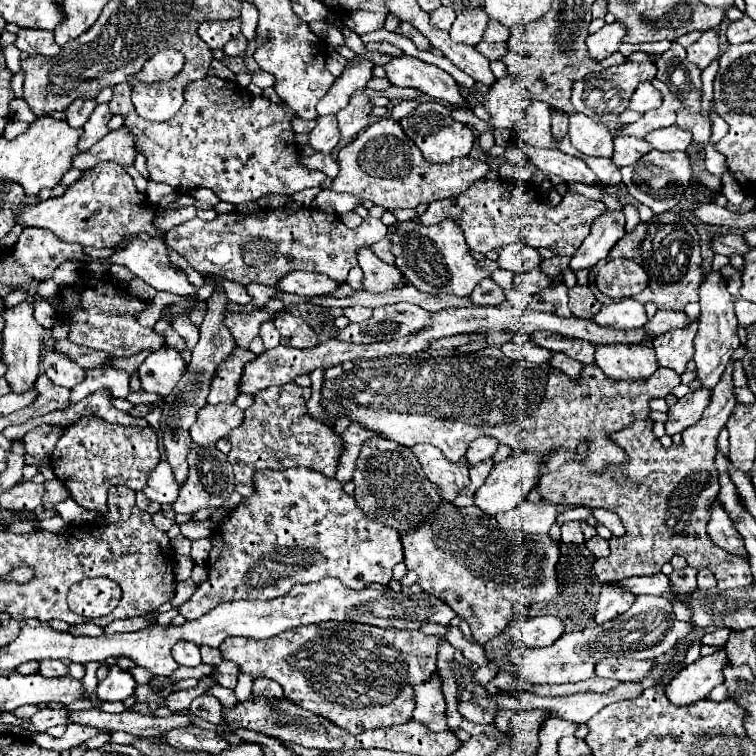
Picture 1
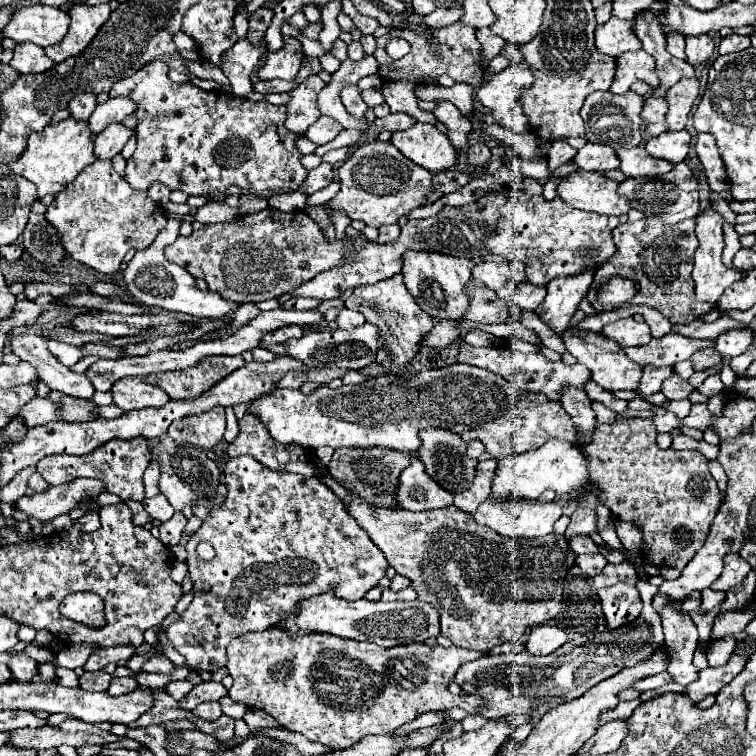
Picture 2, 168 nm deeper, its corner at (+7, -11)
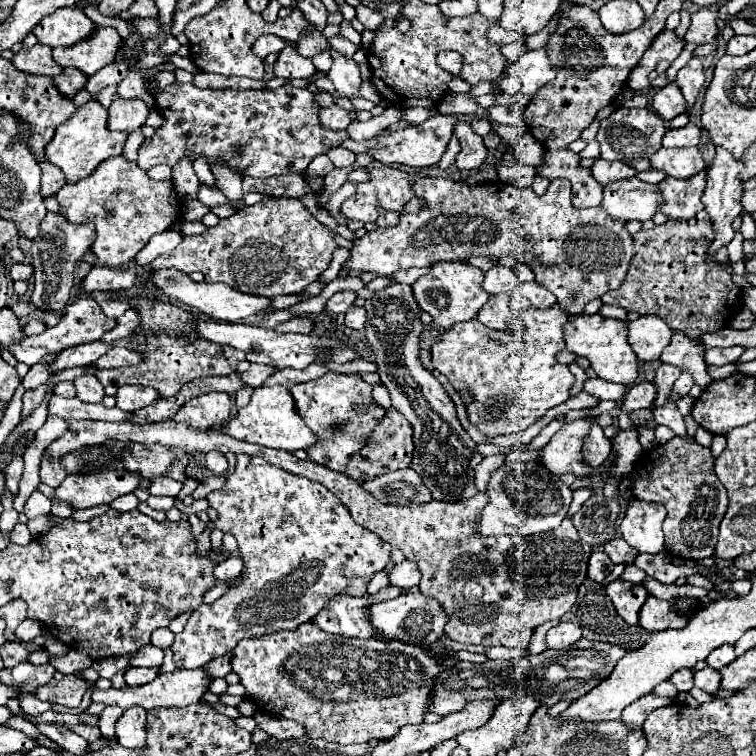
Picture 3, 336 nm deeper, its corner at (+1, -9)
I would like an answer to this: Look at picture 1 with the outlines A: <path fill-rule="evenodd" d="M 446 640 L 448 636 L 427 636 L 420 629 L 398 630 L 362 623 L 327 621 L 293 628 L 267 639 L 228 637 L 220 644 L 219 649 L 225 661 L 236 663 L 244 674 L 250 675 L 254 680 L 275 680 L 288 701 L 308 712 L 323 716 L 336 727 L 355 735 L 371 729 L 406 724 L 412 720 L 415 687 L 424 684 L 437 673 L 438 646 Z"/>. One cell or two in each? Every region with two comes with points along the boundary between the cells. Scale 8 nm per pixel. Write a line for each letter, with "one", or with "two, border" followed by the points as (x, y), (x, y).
A: one

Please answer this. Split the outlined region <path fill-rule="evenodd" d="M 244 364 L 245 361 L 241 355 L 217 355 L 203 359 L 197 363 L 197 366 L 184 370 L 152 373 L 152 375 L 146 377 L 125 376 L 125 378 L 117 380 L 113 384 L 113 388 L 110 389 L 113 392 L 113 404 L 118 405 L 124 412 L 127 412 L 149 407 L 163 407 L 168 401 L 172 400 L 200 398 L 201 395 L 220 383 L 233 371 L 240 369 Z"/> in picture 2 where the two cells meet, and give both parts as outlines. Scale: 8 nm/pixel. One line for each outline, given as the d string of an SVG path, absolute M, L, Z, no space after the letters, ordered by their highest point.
M217 355L203 359L197 366L184 370L152 373L146 376L148 383L160 385L172 400L200 398L245 361L241 355Z
M125 376L117 380L110 391L113 392L113 404L121 407L124 412L159 408L172 401L160 385L148 383L142 376Z

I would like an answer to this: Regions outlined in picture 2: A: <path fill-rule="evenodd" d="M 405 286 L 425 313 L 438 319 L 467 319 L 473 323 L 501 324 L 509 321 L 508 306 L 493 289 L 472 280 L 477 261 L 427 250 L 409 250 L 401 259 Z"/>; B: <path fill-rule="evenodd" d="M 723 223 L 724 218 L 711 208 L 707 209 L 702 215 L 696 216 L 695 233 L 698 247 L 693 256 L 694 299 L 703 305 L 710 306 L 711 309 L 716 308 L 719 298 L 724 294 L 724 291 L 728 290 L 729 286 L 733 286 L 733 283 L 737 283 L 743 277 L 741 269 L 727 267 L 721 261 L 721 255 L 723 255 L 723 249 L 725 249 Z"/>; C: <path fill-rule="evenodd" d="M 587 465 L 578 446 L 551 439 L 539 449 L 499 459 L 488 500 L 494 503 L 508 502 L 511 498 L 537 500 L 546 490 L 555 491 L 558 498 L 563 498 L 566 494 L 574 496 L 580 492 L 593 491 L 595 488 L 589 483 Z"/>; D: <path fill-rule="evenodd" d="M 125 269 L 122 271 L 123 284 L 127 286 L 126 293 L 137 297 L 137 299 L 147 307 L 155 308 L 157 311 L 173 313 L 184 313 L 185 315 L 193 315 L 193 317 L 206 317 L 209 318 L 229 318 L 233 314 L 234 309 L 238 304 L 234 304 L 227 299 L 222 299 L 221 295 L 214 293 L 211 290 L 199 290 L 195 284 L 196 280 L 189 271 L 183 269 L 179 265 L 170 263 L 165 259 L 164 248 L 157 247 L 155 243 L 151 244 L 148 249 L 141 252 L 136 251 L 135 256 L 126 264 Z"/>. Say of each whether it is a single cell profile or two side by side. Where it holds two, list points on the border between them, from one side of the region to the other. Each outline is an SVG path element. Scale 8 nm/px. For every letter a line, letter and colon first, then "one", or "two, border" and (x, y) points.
A: two, border (472, 280), (463, 288), (468, 299), (463, 316)
B: one
C: one
D: one

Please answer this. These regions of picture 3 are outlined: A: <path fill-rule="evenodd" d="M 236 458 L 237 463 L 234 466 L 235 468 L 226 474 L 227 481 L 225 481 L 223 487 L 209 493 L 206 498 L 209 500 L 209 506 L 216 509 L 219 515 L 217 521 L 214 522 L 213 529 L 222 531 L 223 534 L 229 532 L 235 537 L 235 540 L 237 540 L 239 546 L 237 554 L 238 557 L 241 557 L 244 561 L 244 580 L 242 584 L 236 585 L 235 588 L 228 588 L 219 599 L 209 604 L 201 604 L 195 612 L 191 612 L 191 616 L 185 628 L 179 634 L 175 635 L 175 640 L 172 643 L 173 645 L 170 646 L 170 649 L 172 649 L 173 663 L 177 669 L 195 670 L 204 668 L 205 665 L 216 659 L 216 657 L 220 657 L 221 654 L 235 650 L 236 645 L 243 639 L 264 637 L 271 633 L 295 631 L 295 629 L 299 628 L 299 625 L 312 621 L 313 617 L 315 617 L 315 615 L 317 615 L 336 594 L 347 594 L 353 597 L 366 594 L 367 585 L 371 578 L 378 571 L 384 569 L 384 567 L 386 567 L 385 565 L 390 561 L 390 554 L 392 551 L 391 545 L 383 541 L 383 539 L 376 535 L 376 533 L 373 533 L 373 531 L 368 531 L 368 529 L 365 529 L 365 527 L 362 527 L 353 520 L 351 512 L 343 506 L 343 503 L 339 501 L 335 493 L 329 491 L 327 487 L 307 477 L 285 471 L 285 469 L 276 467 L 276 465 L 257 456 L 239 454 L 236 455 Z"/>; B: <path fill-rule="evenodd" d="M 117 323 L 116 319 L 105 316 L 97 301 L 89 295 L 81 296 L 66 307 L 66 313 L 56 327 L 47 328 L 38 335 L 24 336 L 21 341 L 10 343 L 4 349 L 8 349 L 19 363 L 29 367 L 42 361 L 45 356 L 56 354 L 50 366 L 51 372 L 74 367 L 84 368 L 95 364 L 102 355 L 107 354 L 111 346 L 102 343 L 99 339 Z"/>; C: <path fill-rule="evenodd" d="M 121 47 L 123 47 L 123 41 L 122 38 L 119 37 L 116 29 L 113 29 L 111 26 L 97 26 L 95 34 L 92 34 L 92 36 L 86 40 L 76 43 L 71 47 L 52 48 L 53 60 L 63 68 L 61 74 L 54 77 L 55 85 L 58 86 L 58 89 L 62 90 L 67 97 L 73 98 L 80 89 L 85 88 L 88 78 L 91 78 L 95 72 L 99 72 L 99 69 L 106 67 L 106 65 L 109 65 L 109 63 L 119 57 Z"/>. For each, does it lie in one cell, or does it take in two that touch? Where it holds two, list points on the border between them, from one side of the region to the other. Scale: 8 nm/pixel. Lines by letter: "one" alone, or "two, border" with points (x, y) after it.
A: one
B: two, border (100, 340), (76, 344), (61, 349), (56, 354)
C: two, border (63, 68), (74, 67), (87, 78)

